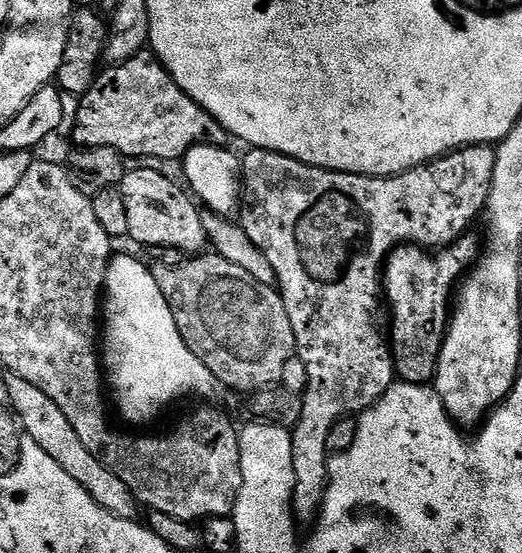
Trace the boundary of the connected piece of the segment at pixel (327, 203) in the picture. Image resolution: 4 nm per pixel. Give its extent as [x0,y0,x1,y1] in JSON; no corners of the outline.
[238,145,496,527]

